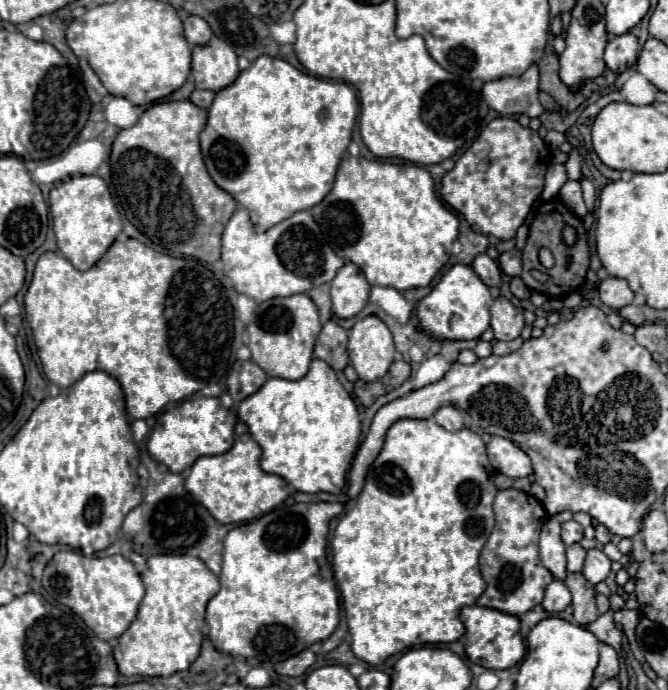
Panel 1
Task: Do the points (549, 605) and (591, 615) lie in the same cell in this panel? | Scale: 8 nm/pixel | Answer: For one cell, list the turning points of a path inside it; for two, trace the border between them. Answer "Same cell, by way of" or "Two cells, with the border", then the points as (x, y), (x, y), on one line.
Two cells, with the border (564, 581), (565, 585), (569, 588), (569, 591), (572, 595), (571, 608)

